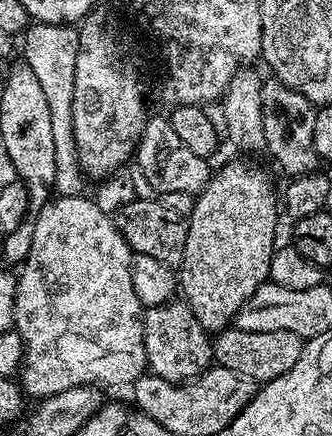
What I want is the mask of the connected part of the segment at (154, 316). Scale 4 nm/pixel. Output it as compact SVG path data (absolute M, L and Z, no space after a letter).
M168 301L144 310L143 340L150 374L164 378L167 382L183 384L212 366L212 336L199 324L199 318L189 304L185 301L175 302Z

